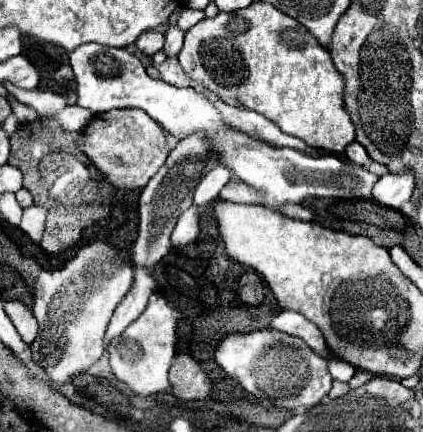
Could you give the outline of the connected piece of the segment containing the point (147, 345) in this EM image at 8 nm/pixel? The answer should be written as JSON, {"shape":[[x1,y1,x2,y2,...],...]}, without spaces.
{"shape":[[153,294,149,298,147,310,127,326,127,330,107,344,109,364,113,374,125,382,135,394,149,396,157,392,165,392,171,388,167,380,167,372,171,368,171,360,175,356,175,342,177,342,177,320,179,310,175,310,163,296]]}

